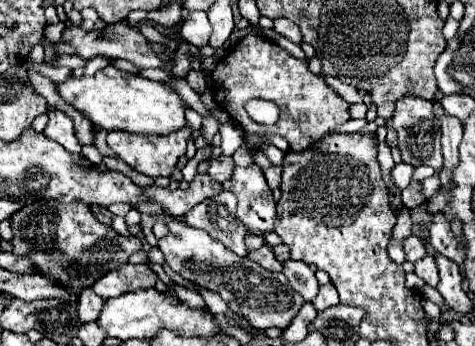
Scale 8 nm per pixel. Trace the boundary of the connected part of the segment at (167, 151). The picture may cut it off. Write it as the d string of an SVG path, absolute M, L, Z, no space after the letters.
M182 127L182 131L176 131L168 137L144 137L144 135L126 135L126 131L110 131L108 133L108 147L114 151L114 155L122 161L126 161L132 169L138 173L144 173L148 177L170 177L178 157L186 153L186 143L190 139L190 127Z

